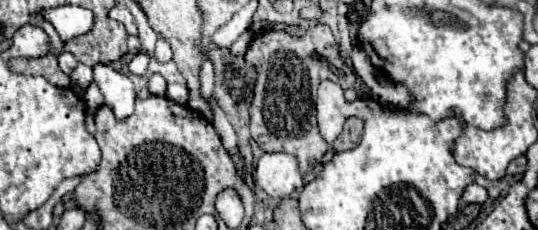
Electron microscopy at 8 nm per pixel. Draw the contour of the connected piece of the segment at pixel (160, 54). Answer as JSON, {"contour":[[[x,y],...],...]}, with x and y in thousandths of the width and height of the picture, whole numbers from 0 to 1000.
{"contour":[[[297,165],[297,174],[294,174],[294,191],[290,191],[286,252],[290,252],[294,270],[312,270],[312,261],[320,261],[320,217],[316,217],[316,200],[312,200],[301,165]]]}

